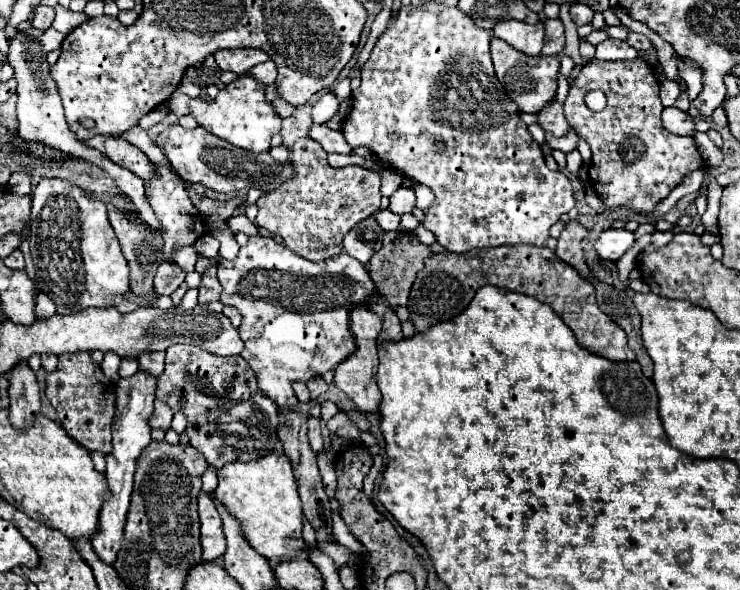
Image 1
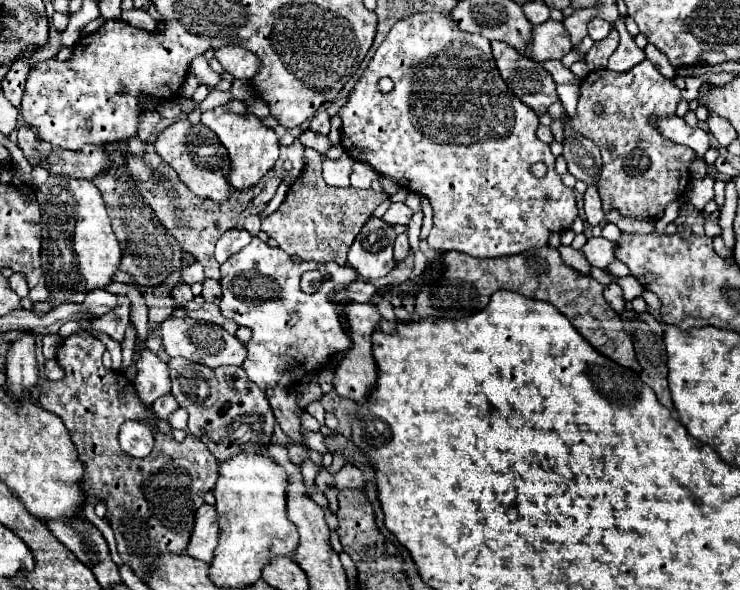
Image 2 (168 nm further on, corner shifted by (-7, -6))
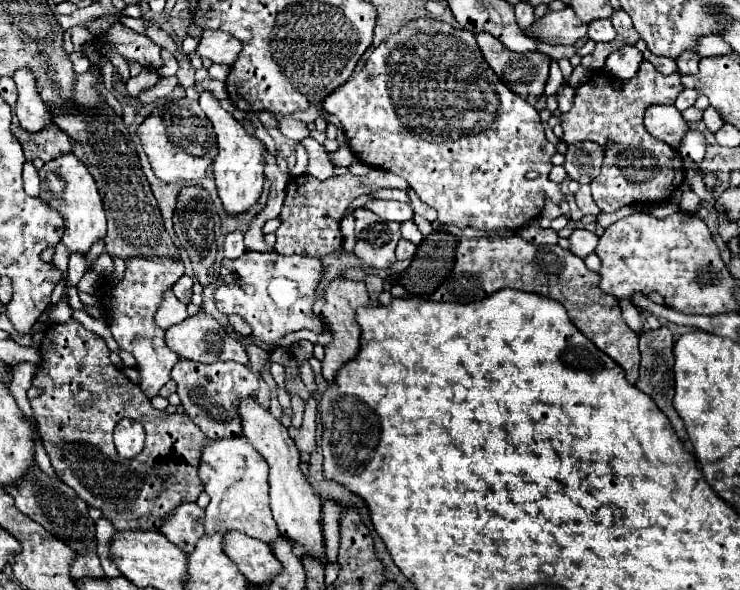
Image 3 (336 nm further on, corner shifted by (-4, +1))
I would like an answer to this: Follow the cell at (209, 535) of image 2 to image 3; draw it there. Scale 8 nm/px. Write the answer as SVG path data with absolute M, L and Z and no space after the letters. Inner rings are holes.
M184 503L176 509L172 519L164 521L160 531L190 555L198 539L204 535L204 509L196 503Z

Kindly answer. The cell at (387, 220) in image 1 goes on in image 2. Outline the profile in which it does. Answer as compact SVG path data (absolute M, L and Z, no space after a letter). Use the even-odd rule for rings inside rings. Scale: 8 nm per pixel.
M399 234L397 240L395 240L395 260L397 262L405 262L405 258L409 256L409 240L407 240L407 234Z

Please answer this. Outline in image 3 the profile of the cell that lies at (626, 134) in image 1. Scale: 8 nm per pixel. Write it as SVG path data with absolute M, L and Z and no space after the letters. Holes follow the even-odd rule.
M642 61L640 71L632 77L622 81L620 89L616 89L606 73L598 73L590 77L576 89L574 107L560 115L560 125L564 129L564 141L596 141L604 147L608 139L614 141L612 147L604 147L604 165L600 175L590 183L592 197L600 211L612 213L620 207L632 203L646 203L646 201L666 201L672 193L684 183L684 167L682 157L676 149L666 145L664 141L654 139L650 133L644 131L642 117L644 107L660 103L672 105L682 91L680 73L662 75L656 67L648 61Z

